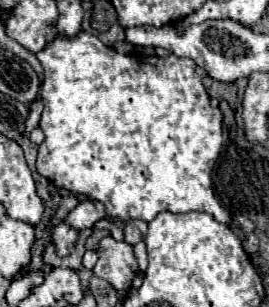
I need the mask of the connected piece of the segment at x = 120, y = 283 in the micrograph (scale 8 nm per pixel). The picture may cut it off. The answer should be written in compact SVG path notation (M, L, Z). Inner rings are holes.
M104 237L98 247L98 263L94 265L94 273L108 281L114 291L128 289L132 285L134 273L138 269L132 245L126 241L116 241L114 237Z

